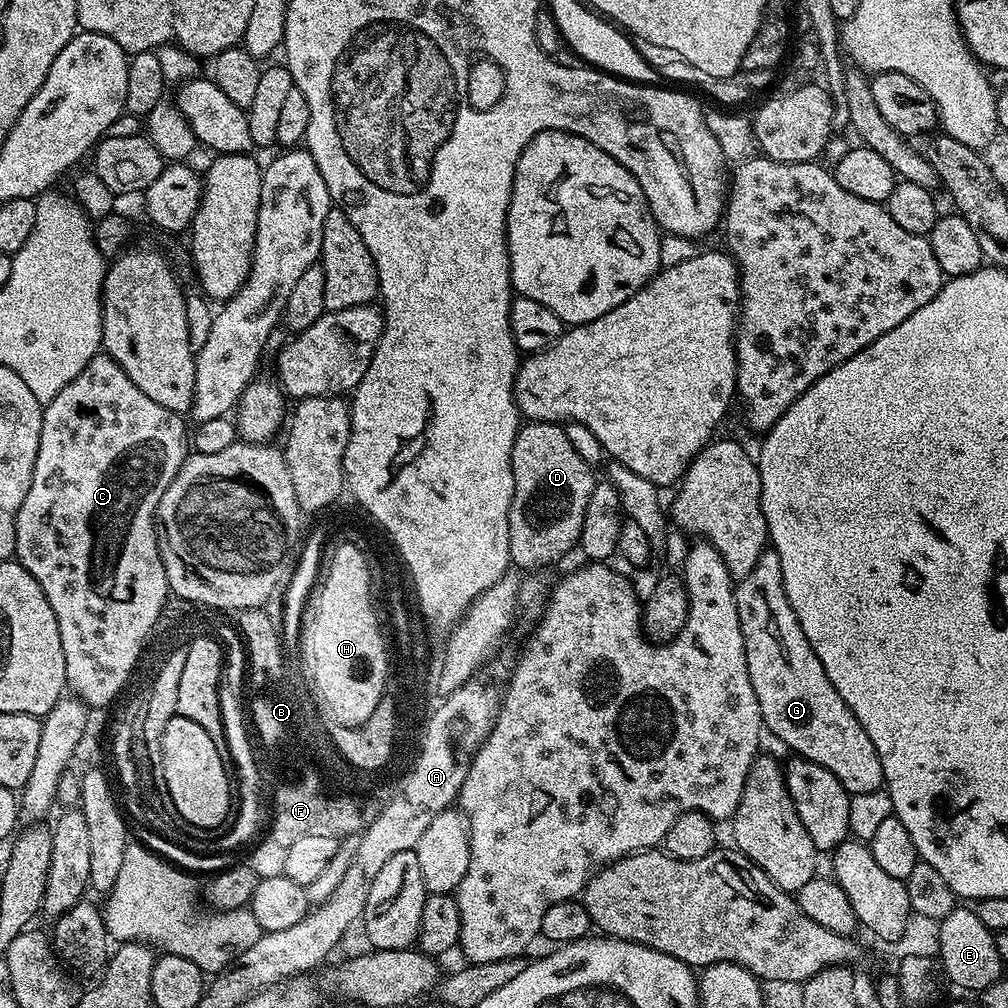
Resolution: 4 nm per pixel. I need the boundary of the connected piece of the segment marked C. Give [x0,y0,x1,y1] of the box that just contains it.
[15,354,190,709]

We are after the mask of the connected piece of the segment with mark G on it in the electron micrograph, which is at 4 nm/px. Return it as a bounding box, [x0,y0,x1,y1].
[735,547,884,794]

